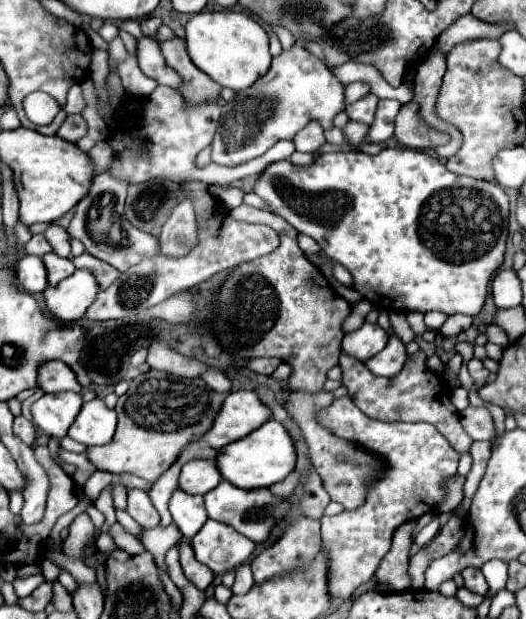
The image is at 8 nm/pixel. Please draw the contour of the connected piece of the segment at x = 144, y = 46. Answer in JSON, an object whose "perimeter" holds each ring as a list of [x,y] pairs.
{"perimeter":[[[150,37],[138,39],[136,59],[138,59],[138,65],[140,65],[140,69],[142,69],[144,75],[156,79],[160,85],[168,85],[168,87],[178,89],[178,85],[180,85],[182,79],[180,79],[180,75],[174,69],[170,69],[164,63],[164,57],[162,57],[158,41],[154,41]]]}

